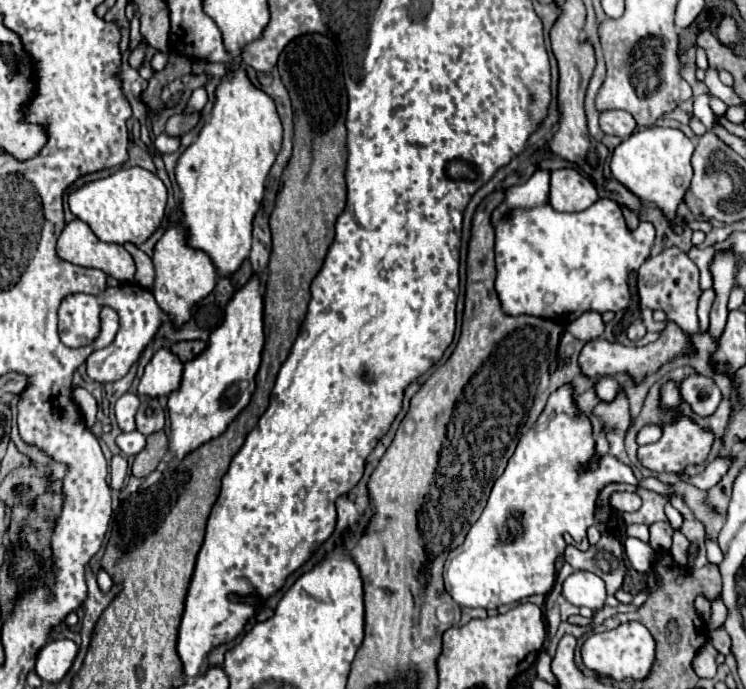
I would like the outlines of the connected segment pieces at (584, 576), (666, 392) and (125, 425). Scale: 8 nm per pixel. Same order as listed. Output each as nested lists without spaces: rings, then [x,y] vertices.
[[[574,572],[572,576],[566,578],[562,594],[566,600],[578,608],[586,606],[592,612],[598,612],[606,604],[606,590],[604,582],[590,572]]]
[[[668,382],[662,388],[662,402],[664,402],[664,406],[668,406],[672,410],[678,410],[678,404],[681,404],[682,398],[675,384],[672,384],[672,382]]]
[[[126,392],[124,396],[120,396],[116,400],[116,406],[114,406],[114,414],[116,414],[116,422],[120,426],[122,432],[132,432],[136,430],[134,426],[134,416],[136,416],[136,410],[140,406],[140,400],[136,394],[130,394]]]

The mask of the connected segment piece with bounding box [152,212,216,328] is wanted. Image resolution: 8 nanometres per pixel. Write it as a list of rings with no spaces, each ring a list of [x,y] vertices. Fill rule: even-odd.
[[[176,212],[170,218],[170,226],[166,234],[160,238],[160,242],[156,244],[154,256],[152,256],[154,268],[156,268],[156,282],[154,282],[152,294],[158,306],[164,310],[164,314],[172,316],[172,324],[176,328],[188,322],[192,304],[198,304],[202,298],[206,298],[214,290],[214,284],[216,284],[214,264],[210,262],[210,258],[206,258],[202,250],[194,250],[186,246],[186,232],[182,230],[182,226],[178,226],[178,214],[180,212]],[[164,288],[166,288],[166,294],[164,294]]]

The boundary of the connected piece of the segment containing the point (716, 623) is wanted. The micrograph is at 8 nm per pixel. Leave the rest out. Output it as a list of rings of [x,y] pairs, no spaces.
[[[714,600],[712,602],[712,616],[710,616],[708,624],[706,624],[708,630],[712,632],[712,630],[724,626],[724,620],[726,620],[726,606],[722,604],[722,600]]]

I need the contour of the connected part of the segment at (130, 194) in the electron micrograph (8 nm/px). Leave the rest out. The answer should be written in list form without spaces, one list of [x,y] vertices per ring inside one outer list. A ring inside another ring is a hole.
[[[140,166],[120,168],[118,172],[106,178],[88,182],[82,188],[70,192],[68,206],[72,214],[82,222],[86,222],[102,242],[114,242],[114,244],[132,242],[140,246],[156,232],[156,228],[164,218],[166,186],[156,174]]]

